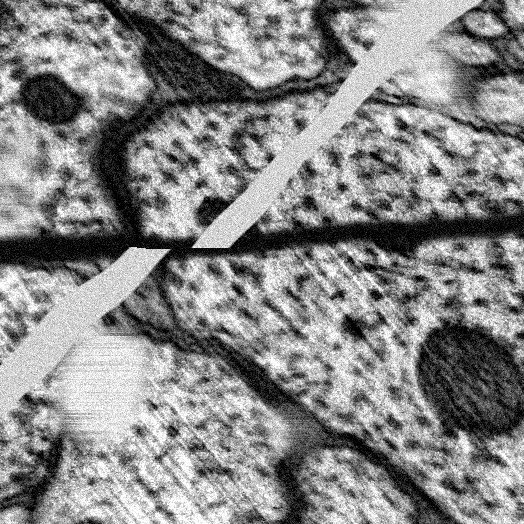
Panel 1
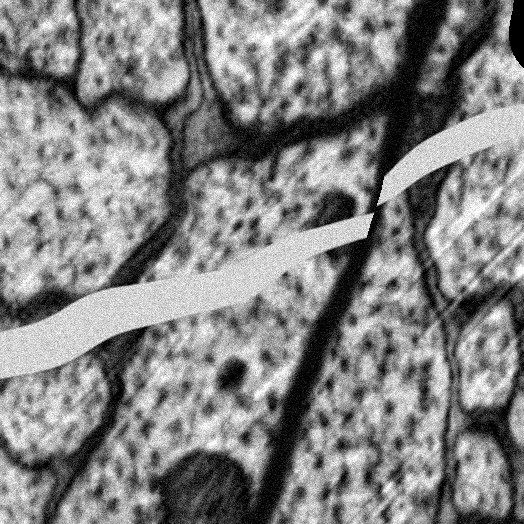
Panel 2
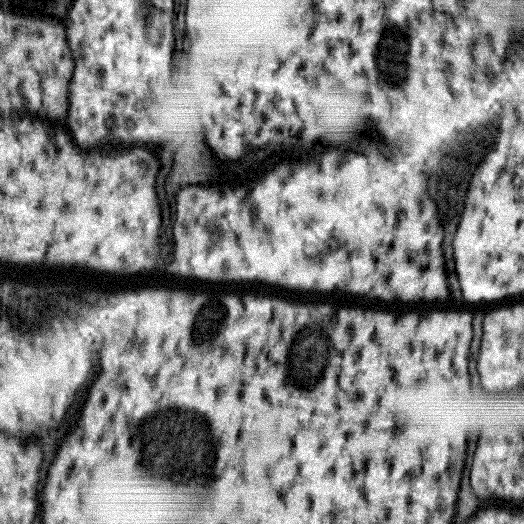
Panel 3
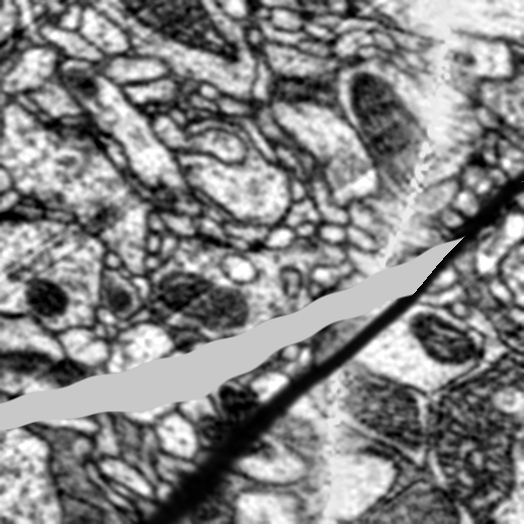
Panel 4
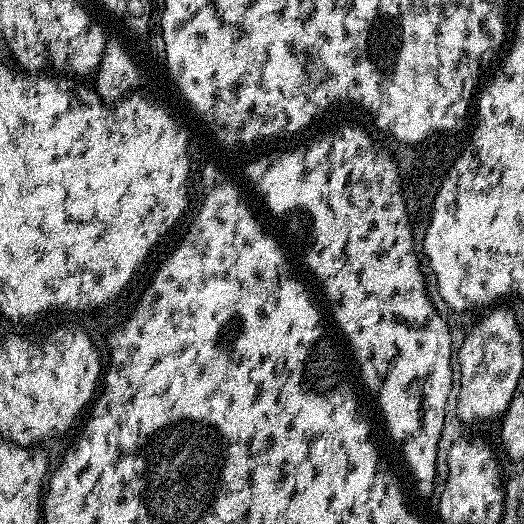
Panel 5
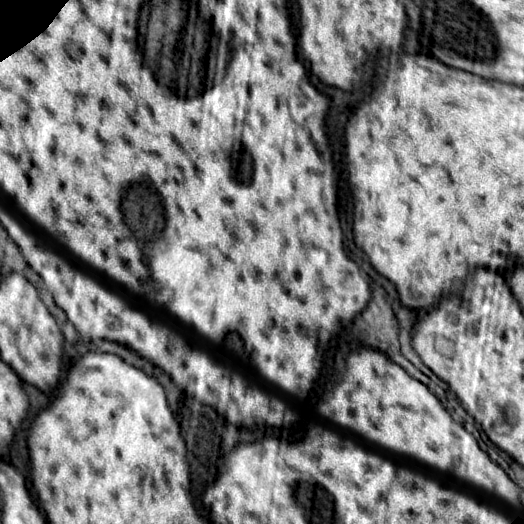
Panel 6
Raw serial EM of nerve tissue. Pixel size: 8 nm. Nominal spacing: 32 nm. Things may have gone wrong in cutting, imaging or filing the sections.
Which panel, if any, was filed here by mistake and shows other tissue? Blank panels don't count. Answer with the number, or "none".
4

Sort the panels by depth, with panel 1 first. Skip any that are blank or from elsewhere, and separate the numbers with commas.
1, 2, 5, 6, 3

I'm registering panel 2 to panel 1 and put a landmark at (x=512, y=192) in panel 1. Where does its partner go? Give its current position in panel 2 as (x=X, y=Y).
(x=388, y=487)

